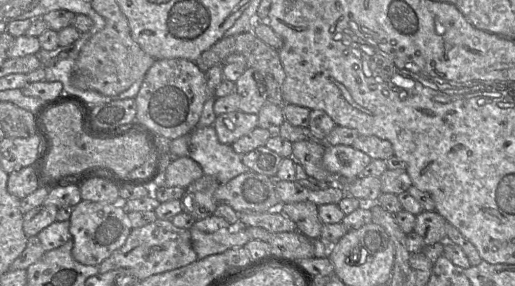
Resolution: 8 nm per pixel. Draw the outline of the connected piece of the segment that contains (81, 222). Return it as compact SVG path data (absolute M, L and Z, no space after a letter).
M81 200L73 207L70 217L70 233L74 241L72 255L84 265L99 266L126 241L131 231L127 212L122 203L100 203Z

